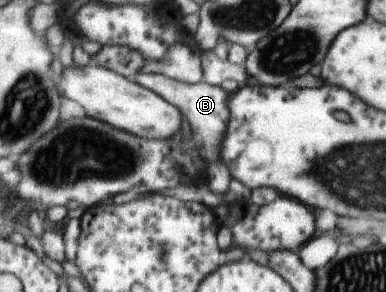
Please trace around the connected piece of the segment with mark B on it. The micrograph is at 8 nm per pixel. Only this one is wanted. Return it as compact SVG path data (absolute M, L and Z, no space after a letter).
M154 73L136 74L133 79L148 91L159 95L164 101L174 104L189 121L192 145L198 150L198 159L200 158L217 158L220 142L226 131L228 122L228 109L226 108L226 99L228 93L220 86L210 85L201 80L198 83L182 83L164 75L154 75Z

